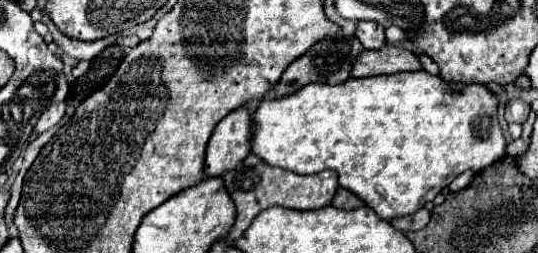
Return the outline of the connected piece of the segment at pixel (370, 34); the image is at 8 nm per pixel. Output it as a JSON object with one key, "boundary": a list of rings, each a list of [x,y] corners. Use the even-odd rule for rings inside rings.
{"boundary":[[[360,21],[356,27],[356,37],[360,39],[360,43],[366,49],[380,49],[386,45],[386,37],[384,37],[384,27],[380,27],[378,23],[368,23],[368,21]]]}

